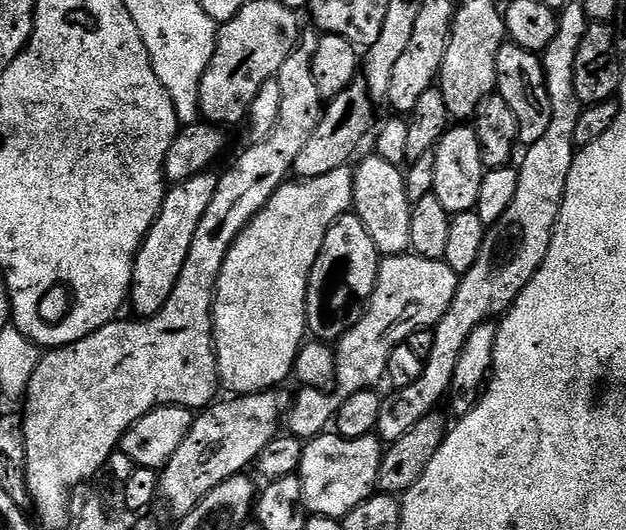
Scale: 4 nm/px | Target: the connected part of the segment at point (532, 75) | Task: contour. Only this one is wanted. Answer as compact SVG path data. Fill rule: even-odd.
M507 41L497 53L497 95L513 111L520 144L537 145L543 140L545 133L549 133L553 105L547 88L547 76L542 58L536 52L526 51L517 44Z

